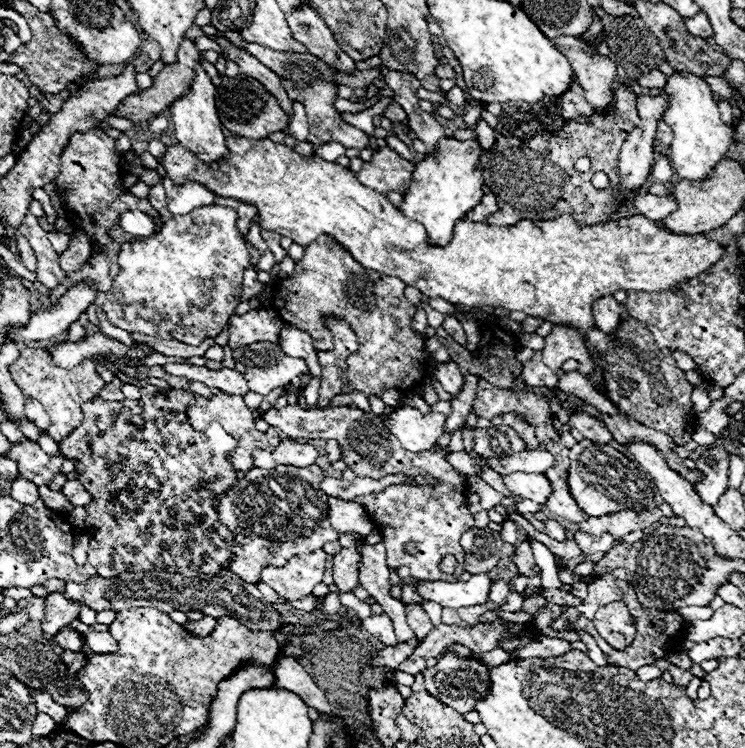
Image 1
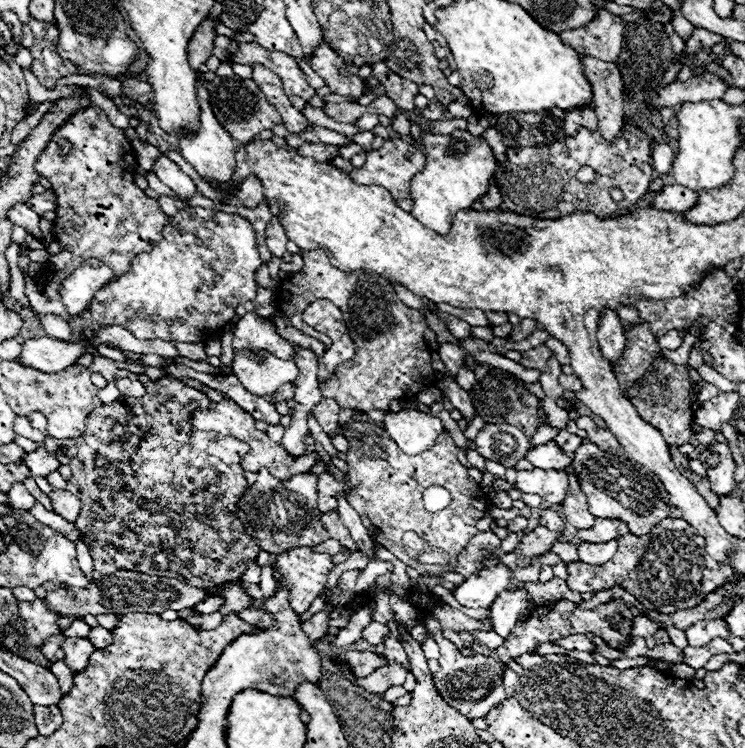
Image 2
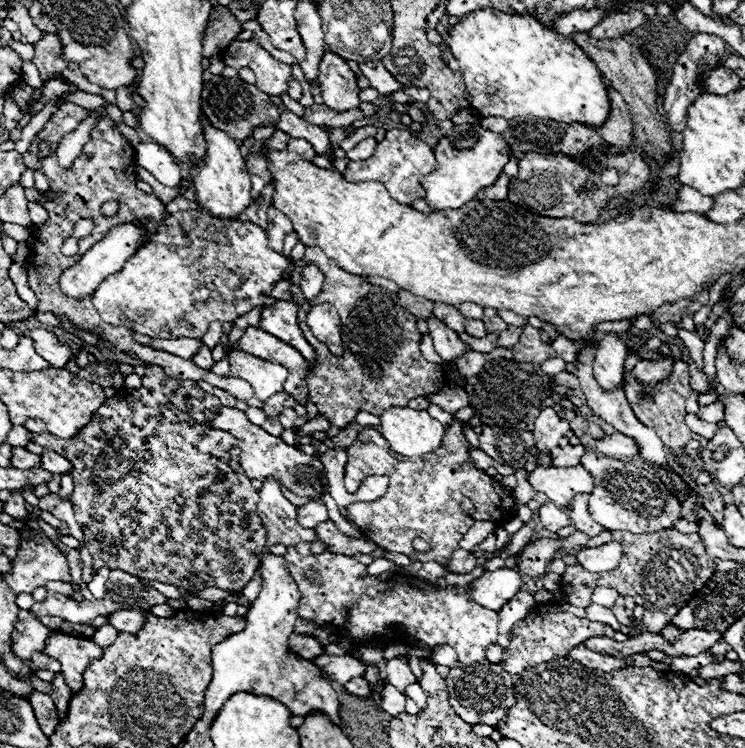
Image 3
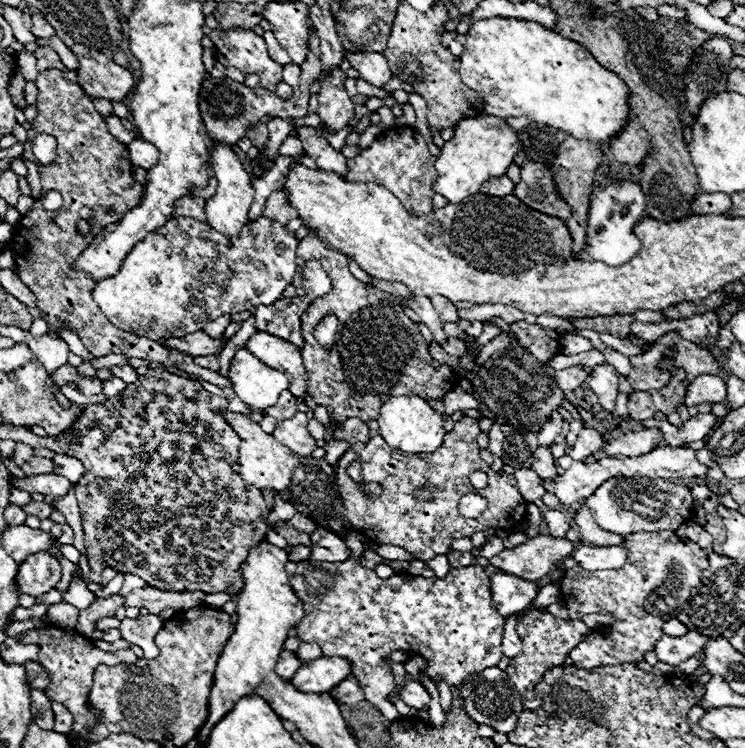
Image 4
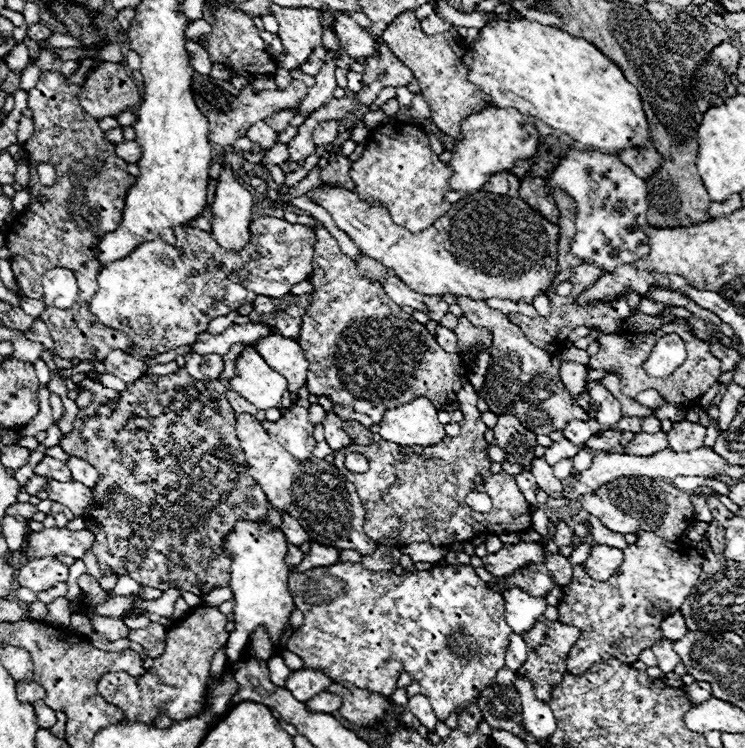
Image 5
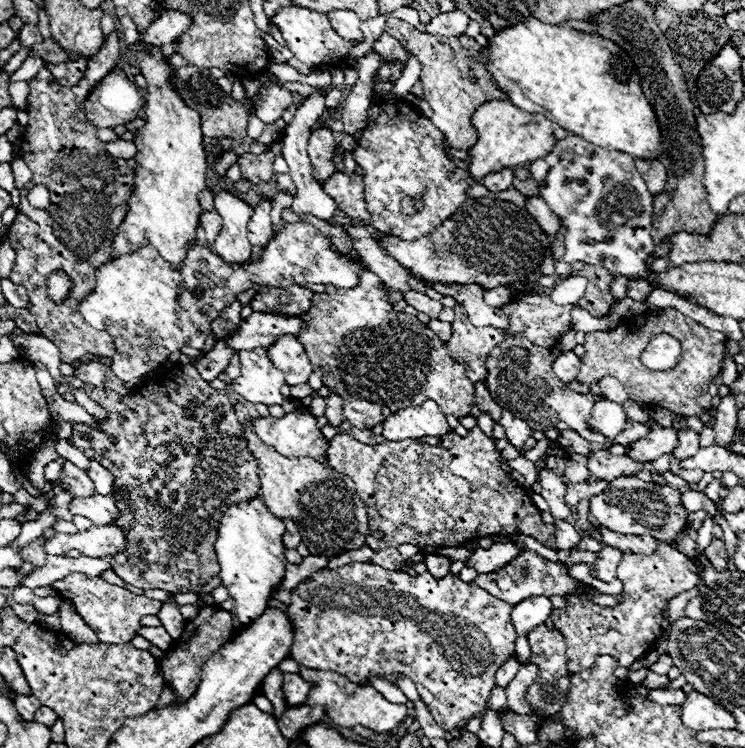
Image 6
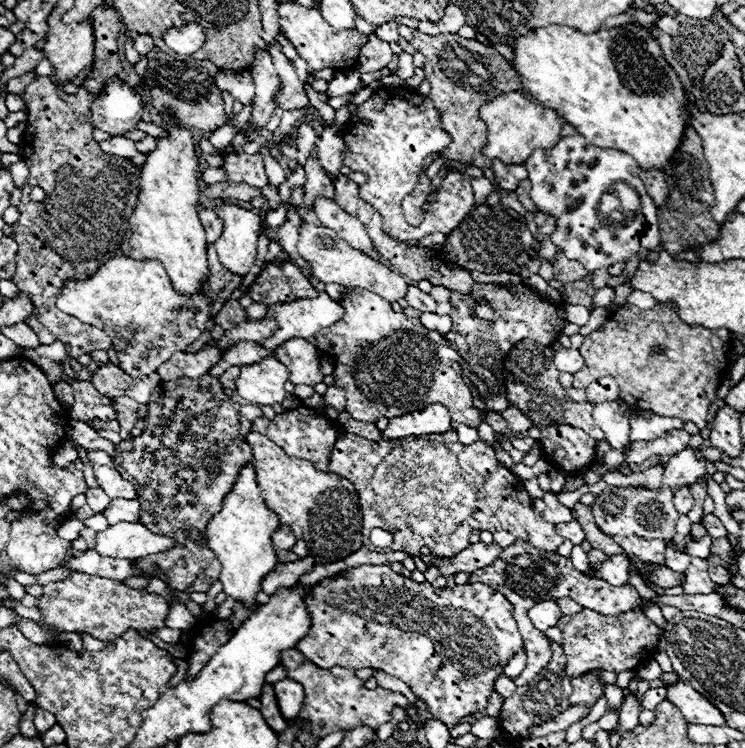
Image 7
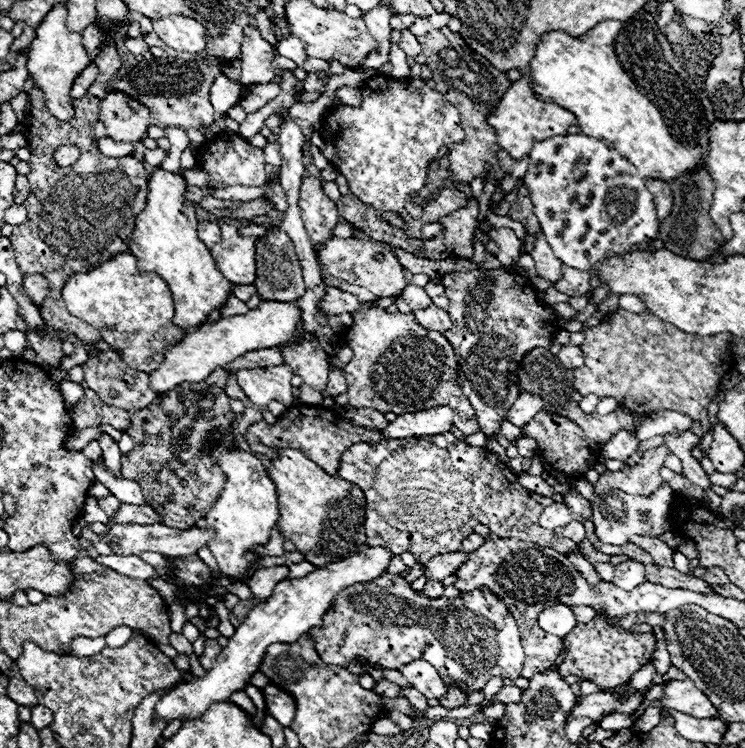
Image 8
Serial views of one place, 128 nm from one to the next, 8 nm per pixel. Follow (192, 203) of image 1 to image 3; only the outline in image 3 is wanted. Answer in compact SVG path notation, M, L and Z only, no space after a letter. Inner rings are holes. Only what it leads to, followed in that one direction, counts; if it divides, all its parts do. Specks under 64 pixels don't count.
M140 142L134 146L136 164L148 170L158 182L166 186L176 186L182 180L180 166L174 158L156 142Z

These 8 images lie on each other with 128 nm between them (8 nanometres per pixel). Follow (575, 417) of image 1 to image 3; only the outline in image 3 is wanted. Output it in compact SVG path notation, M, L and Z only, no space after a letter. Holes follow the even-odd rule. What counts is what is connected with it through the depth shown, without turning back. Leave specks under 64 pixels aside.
M616 432L612 436L606 436L602 440L596 440L596 448L598 448L600 454L604 454L608 458L618 458L618 456L632 458L632 456L638 456L636 440L632 440L628 436L622 436L620 432Z

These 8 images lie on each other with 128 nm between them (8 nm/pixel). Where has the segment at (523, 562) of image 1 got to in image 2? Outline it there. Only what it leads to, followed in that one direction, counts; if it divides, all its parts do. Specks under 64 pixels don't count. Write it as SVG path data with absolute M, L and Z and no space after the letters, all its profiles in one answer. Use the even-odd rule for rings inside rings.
M538 526L534 528L530 534L526 534L520 542L520 550L524 556L532 558L532 556L540 556L544 552L548 552L552 548L552 544L556 540L560 540L564 536L564 532L554 532L554 530L548 530L544 526Z

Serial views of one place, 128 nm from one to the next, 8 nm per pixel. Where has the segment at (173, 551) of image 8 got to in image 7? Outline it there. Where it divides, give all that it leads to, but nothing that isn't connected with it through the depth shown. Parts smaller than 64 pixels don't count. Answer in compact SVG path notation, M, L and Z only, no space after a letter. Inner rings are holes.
M120 522L110 526L96 536L96 552L110 558L144 558L148 554L158 554L172 550L176 546L172 536L148 532L146 526L138 522Z

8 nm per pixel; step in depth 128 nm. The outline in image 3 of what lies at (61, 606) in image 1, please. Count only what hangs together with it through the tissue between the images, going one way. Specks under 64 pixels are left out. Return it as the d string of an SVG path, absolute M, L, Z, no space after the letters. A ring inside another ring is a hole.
M20 610L16 620L16 630L12 632L12 654L22 660L28 660L32 652L44 650L48 636L50 630L42 626L32 612Z

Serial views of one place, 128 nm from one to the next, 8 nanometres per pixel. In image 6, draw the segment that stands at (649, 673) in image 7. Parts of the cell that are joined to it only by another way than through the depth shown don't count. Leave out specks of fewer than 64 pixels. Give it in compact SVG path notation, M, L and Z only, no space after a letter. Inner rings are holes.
M664 654L664 656L660 656L658 658L658 662L654 662L652 666L648 666L648 670L650 672L654 672L654 674L668 674L668 670L672 668L672 660L670 660L670 656L668 654Z

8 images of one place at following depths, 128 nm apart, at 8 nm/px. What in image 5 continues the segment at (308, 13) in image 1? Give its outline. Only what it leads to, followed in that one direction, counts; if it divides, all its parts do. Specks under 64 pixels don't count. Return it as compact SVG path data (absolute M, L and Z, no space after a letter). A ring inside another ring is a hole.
M338 120L320 122L316 126L316 130L314 130L314 144L316 144L316 148L326 148L328 144L332 144L338 138L338 126L340 126Z

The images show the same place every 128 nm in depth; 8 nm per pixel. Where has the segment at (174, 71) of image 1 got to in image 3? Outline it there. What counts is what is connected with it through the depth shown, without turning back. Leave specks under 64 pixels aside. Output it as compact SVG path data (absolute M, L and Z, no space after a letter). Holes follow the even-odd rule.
M216 6L210 12L210 22L204 32L204 56L220 54L238 34L242 32L242 24L226 6Z

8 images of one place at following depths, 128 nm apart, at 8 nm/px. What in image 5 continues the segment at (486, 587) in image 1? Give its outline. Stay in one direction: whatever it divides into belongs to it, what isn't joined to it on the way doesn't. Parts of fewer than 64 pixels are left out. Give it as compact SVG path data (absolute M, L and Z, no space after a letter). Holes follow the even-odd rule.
M518 590L508 592L508 596L504 596L504 600L506 600L504 618L506 618L508 626L512 626L512 630L518 634L530 630L548 606L544 598L528 596L526 592L518 592Z

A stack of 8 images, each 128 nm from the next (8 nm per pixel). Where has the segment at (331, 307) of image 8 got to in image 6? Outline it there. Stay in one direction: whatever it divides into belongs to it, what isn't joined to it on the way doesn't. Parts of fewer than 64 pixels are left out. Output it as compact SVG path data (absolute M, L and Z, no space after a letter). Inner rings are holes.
M254 312L248 320L242 320L236 332L230 334L230 348L234 350L256 350L270 348L280 336L294 334L306 326L306 314L302 316L280 316L270 312Z

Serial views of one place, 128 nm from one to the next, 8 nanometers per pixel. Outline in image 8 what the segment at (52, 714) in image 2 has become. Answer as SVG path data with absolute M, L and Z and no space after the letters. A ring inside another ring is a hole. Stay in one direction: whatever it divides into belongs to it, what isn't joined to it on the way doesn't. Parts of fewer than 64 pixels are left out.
M36 706L36 708L30 708L30 712L32 712L32 720L30 720L30 724L32 724L36 730L50 726L50 722L52 722L52 712L50 712L48 708L44 708L44 706Z

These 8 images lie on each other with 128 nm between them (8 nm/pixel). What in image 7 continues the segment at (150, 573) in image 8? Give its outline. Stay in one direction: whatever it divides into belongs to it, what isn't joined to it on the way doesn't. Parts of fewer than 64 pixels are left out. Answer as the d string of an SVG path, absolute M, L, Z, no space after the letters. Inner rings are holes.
M86 550L82 556L66 560L62 566L76 572L90 574L90 576L102 576L102 578L112 578L112 580L126 580L132 576L140 576L134 570L132 560L100 556L96 550Z

